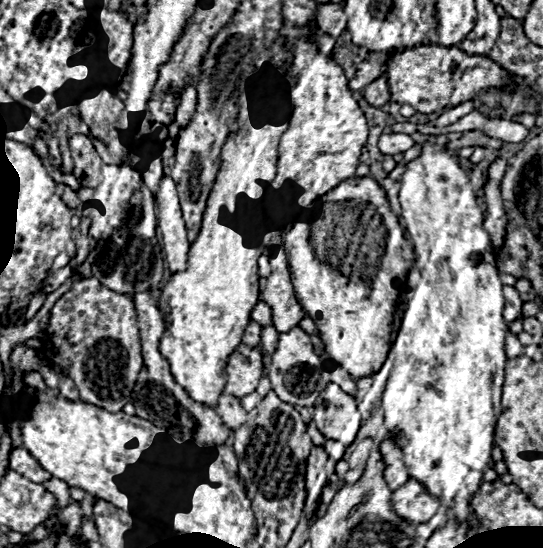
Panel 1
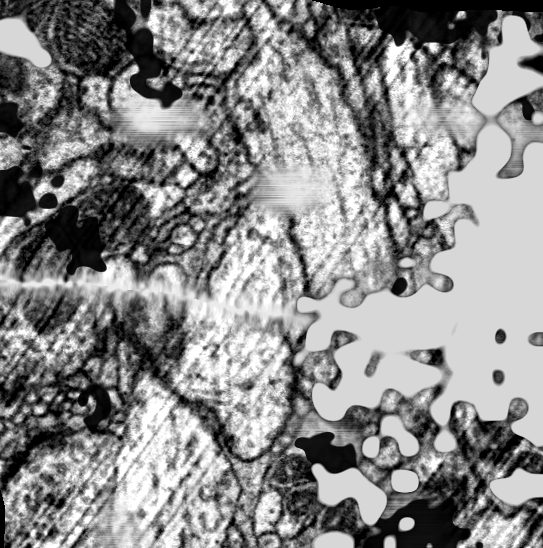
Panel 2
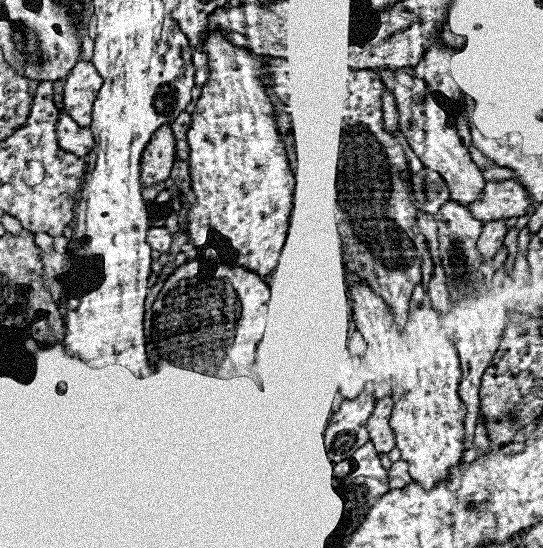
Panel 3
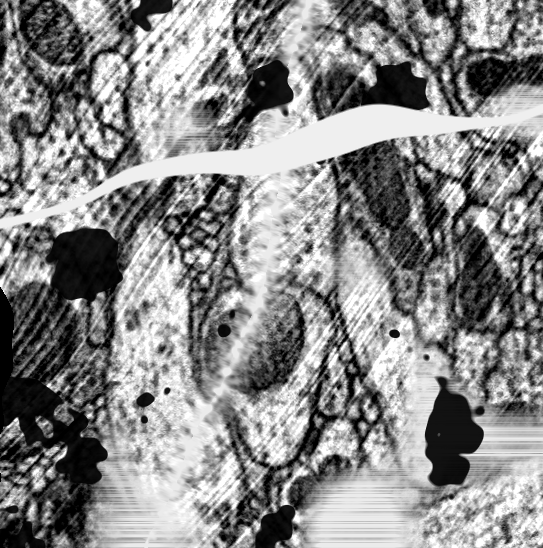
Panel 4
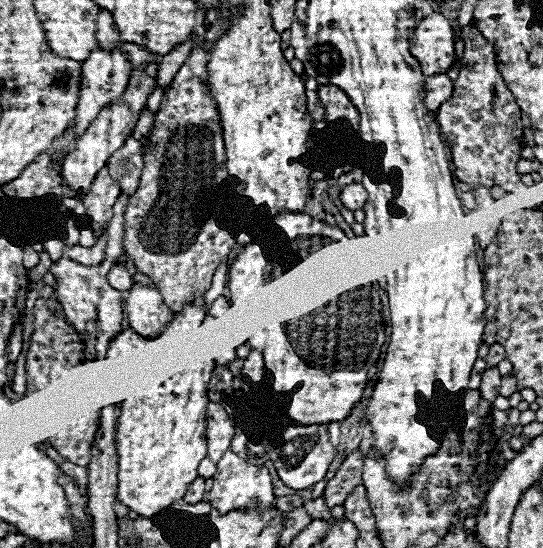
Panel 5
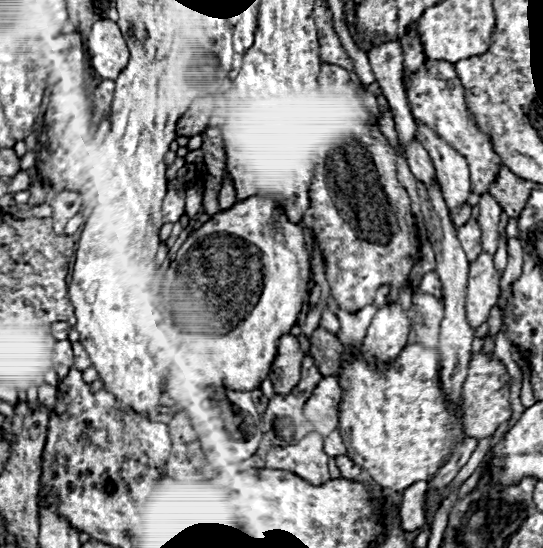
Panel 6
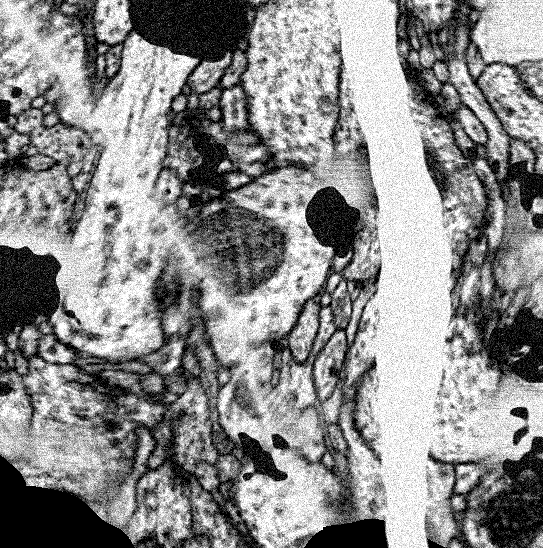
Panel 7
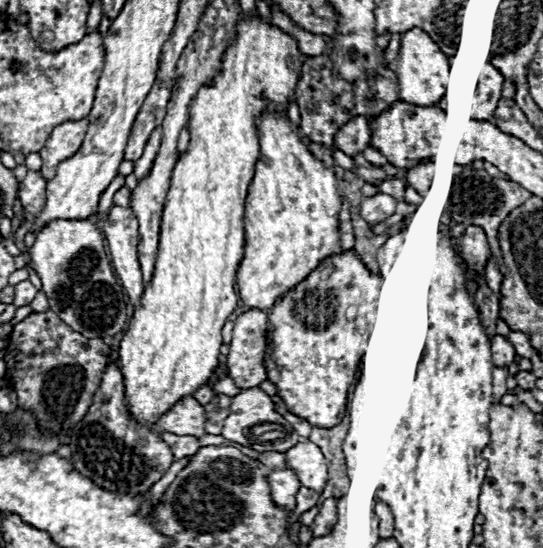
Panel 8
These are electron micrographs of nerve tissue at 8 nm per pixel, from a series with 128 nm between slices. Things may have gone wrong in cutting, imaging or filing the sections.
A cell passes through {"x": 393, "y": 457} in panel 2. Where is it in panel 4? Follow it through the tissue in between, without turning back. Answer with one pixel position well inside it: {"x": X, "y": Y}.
{"x": 378, "y": 448}

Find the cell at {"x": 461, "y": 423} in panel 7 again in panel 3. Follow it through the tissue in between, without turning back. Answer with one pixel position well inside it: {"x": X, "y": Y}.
{"x": 426, "y": 381}

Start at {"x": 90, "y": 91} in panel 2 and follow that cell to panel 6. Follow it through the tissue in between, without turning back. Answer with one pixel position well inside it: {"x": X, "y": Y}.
{"x": 103, "y": 95}

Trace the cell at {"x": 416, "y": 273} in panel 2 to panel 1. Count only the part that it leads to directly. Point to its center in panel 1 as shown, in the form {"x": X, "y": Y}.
{"x": 170, "y": 226}

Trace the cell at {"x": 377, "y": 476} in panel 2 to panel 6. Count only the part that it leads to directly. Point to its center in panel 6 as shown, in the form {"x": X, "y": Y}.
{"x": 351, "y": 470}

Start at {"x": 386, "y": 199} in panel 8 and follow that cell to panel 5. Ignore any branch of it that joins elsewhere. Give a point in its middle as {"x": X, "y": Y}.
{"x": 353, "y": 196}

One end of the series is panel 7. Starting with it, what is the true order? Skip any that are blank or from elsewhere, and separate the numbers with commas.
7, 6, 5, 3, 4, 1, 8, 2

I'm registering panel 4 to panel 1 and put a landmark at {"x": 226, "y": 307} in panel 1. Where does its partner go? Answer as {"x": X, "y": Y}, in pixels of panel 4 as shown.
{"x": 386, "y": 381}

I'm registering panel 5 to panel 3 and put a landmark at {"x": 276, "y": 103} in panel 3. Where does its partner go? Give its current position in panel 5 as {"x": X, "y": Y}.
{"x": 227, "y": 90}

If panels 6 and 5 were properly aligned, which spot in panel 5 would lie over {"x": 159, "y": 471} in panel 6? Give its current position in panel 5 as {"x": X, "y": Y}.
{"x": 379, "y": 481}

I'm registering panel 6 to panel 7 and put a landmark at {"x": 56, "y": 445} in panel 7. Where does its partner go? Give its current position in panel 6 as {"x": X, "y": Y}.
{"x": 64, "y": 477}

